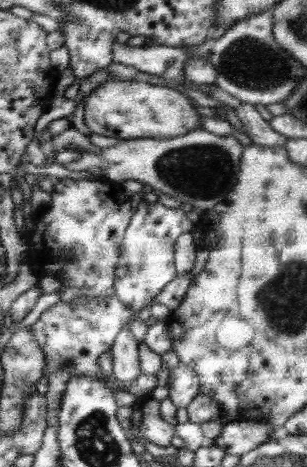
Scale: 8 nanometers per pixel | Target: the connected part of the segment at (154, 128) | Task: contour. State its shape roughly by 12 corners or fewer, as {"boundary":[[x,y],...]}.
{"boundary":[[109,80],[85,99],[91,133],[166,140],[201,128],[169,86]]}

